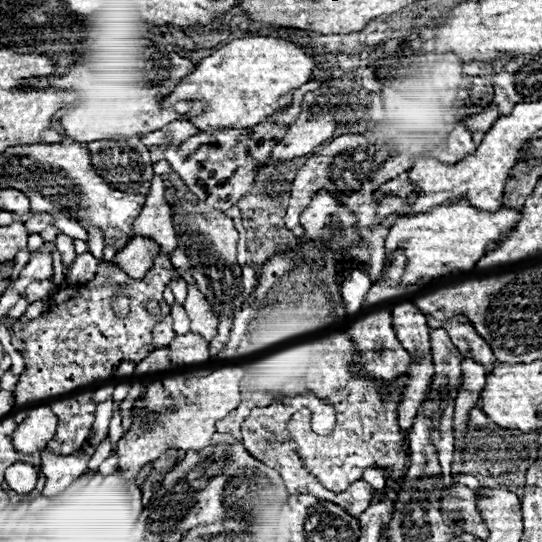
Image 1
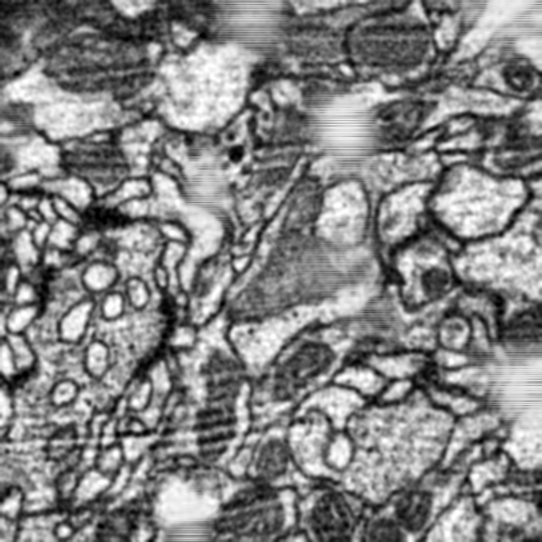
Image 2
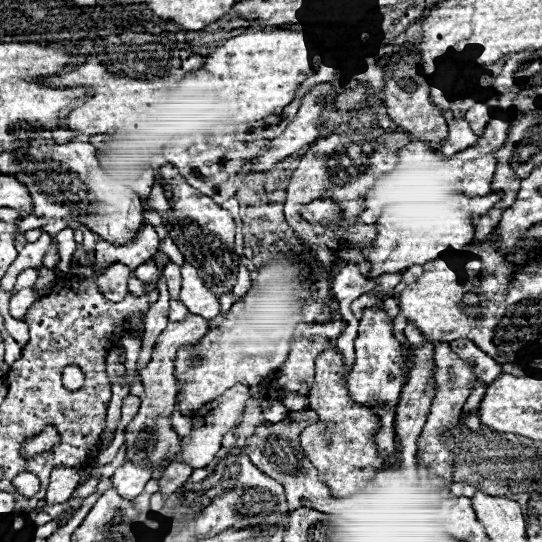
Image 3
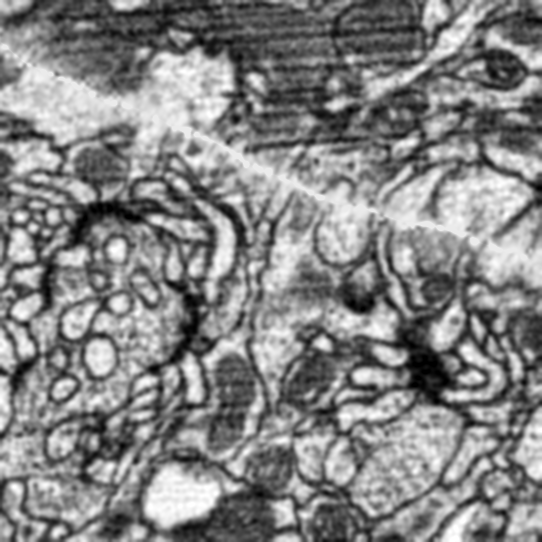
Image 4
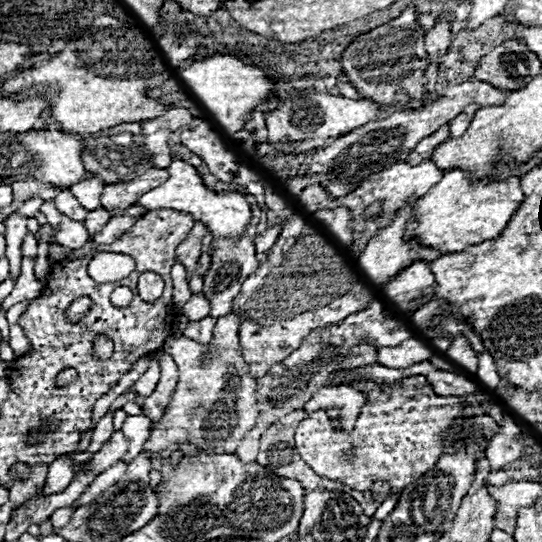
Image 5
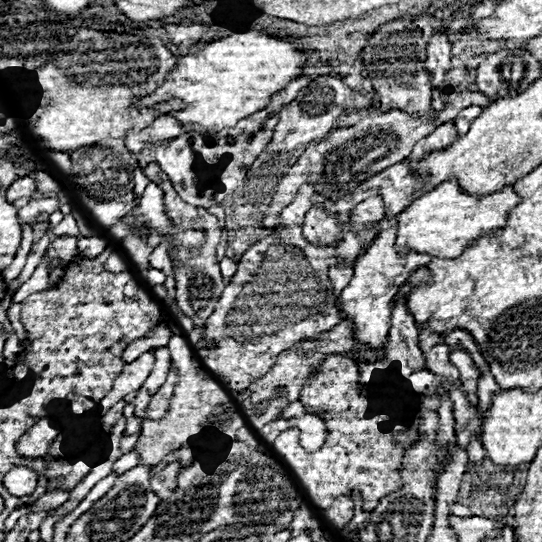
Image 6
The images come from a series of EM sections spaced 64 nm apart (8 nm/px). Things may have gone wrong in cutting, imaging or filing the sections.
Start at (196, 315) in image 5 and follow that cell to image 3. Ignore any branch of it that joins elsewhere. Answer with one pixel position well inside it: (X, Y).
(201, 302)

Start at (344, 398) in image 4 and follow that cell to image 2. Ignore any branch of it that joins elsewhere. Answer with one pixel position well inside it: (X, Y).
(362, 379)

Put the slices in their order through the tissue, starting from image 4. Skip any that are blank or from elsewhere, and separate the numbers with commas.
4, 2, 5, 6, 1, 3

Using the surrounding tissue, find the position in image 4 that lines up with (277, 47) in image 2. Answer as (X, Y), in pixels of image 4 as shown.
(273, 47)

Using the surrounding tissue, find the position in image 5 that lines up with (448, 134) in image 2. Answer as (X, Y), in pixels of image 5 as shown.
(444, 137)

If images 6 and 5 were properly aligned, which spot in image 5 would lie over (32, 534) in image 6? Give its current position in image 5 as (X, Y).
(33, 524)

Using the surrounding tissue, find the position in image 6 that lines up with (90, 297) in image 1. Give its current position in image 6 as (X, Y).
(103, 273)

